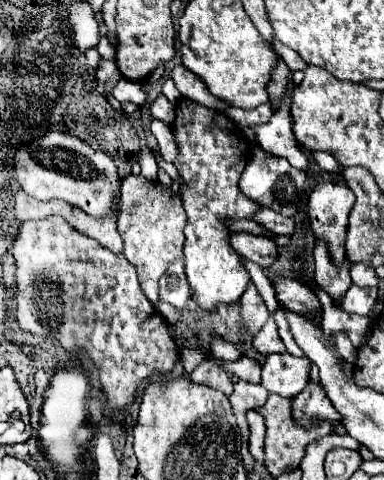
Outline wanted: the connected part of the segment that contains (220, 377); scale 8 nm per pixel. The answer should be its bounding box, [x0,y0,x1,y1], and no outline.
[190,357,232,395]

